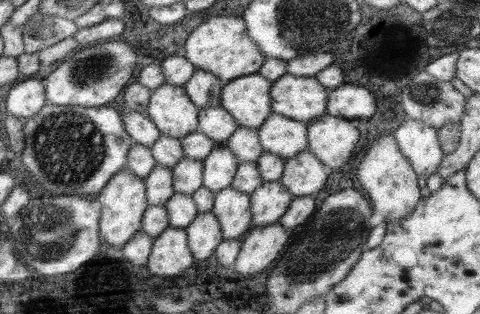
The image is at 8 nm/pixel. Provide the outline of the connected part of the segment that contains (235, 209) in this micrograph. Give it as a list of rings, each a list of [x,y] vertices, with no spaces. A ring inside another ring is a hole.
[[[231,186],[214,193],[210,211],[220,224],[220,232],[224,240],[237,239],[253,227],[250,194],[239,192]]]

